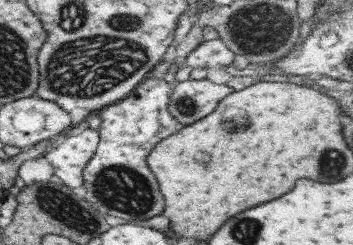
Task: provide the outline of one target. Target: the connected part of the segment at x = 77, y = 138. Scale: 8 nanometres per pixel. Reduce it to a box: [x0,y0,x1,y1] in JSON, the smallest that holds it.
[44,126,98,187]

